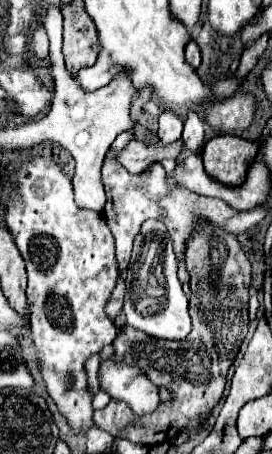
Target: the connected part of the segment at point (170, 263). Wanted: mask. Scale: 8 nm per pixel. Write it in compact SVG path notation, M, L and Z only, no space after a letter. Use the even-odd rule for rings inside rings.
M145 220L141 224L127 270L127 294L123 312L129 326L153 338L183 340L191 332L187 296L177 278L177 256L173 252L173 242L163 220Z

